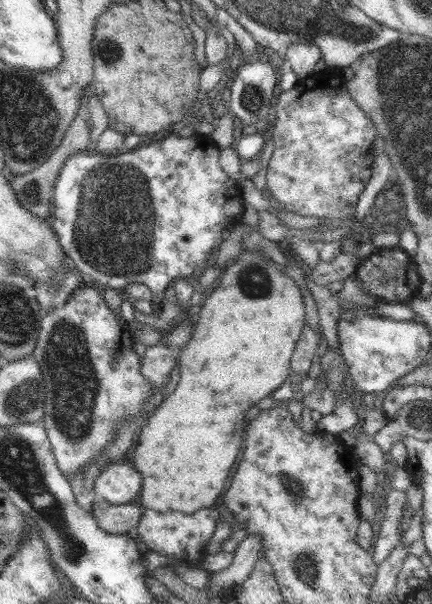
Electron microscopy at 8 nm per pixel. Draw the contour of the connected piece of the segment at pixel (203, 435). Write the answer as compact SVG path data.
M244 250L232 262L228 263L226 268L221 271L220 277L219 286L213 290L211 296L205 300L205 304L201 307L197 326L194 326L193 338L189 339L188 346L185 345L179 353L180 380L175 391L167 396L161 406L152 412L147 424L140 430L135 445L132 466L136 467L142 476L141 490L137 500L142 509L151 508L161 513L178 510L185 514L193 514L201 508L214 506L213 502L220 498L221 490L225 488L227 478L231 474L229 466L233 466L237 462L237 454L241 452L241 440L243 440L241 434L245 432L245 426L247 426L243 414L260 400L270 397L275 388L279 388L279 384L283 384L283 380L289 376L290 358L295 350L297 339L301 336L305 326L305 304L297 284L288 275L279 272L275 266L264 260L263 257L256 255L254 251Z

